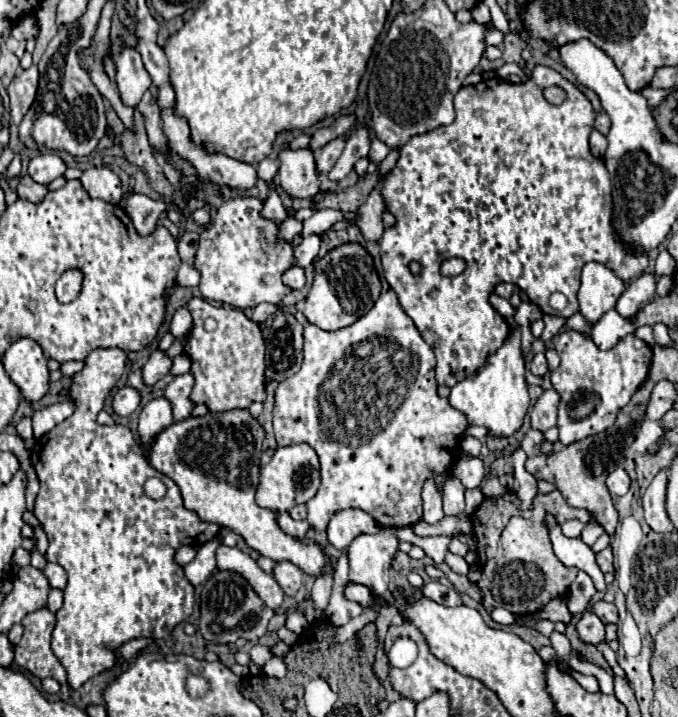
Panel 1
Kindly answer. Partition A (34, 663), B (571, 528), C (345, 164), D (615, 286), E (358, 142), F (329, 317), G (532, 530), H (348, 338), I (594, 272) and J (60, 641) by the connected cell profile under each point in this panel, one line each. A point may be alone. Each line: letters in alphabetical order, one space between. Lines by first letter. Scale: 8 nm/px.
A
B
C E
D I
F
G
H
J

